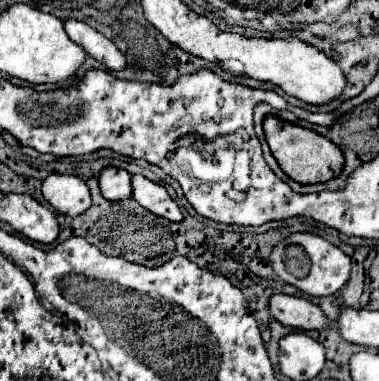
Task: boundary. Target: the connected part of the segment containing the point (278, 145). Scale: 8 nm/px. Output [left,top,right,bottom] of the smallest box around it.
[262,115,342,183]

